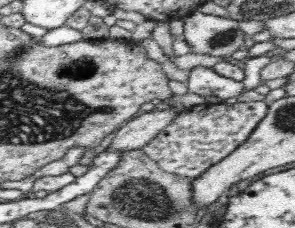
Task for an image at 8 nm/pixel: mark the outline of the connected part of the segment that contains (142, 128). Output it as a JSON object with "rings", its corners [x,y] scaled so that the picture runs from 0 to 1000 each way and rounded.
{"rings":[[[607,461],[546,465],[529,487],[481,496],[478,509],[447,518],[390,575],[390,596],[356,662],[427,671],[461,662],[515,618],[576,526],[603,504],[583,496],[576,474],[624,487]]]}

